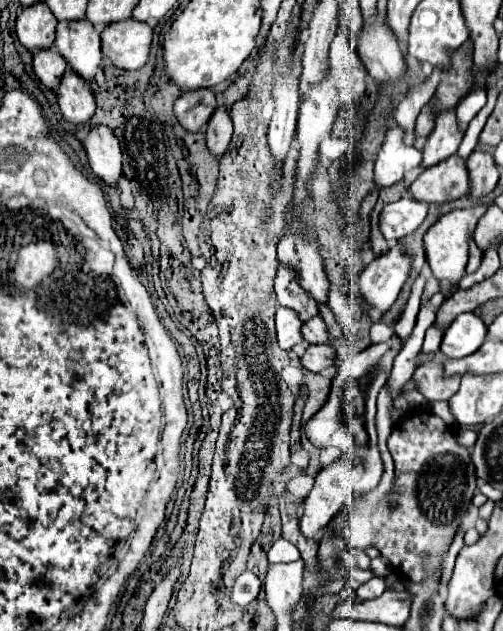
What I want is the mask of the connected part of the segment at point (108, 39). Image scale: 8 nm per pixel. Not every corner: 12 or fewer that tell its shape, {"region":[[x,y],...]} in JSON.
{"region":[[129,18],[101,32],[103,54],[117,68],[149,60],[153,30]]}

